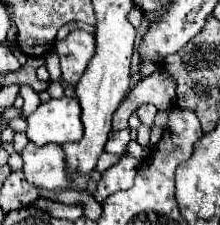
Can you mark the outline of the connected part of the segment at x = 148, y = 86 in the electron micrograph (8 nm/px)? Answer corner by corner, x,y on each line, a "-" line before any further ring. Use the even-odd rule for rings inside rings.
156,70
148,78
140,80
130,94
124,98
124,102
118,106
112,118
112,130
126,128
128,118
138,110
142,104
154,104
160,110
166,110
174,104
174,78
166,70

